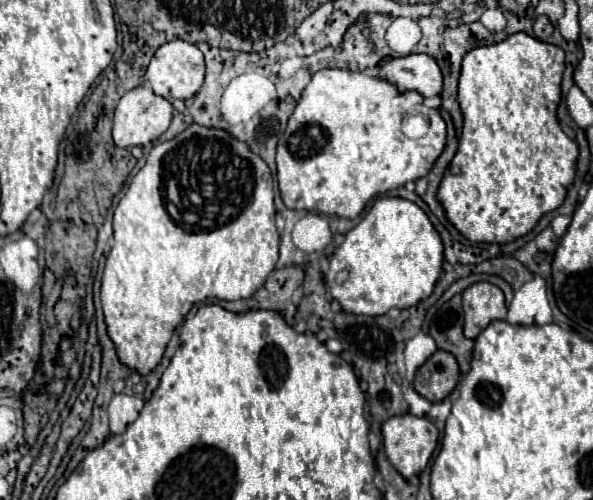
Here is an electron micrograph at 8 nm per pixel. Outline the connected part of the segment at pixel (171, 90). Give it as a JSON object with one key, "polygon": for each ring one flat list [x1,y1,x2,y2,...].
{"polygon":[[184,40,166,42,156,50,156,54,146,70,146,80,150,82,154,94,158,94,158,96,164,96,168,100,170,98,188,100,200,90,200,86,204,82,204,56,196,44,190,44]]}

